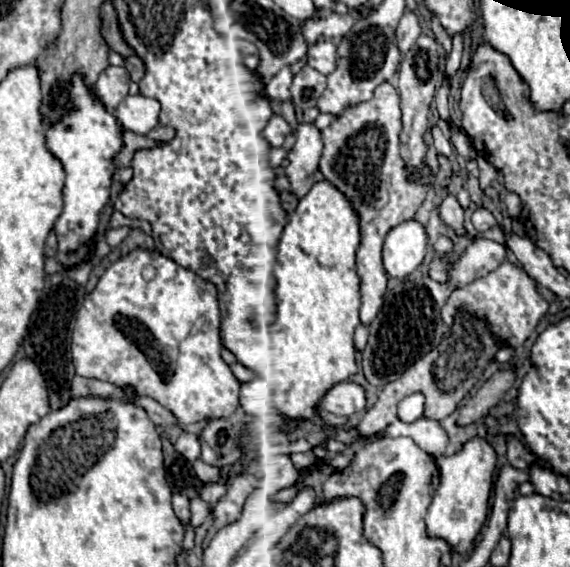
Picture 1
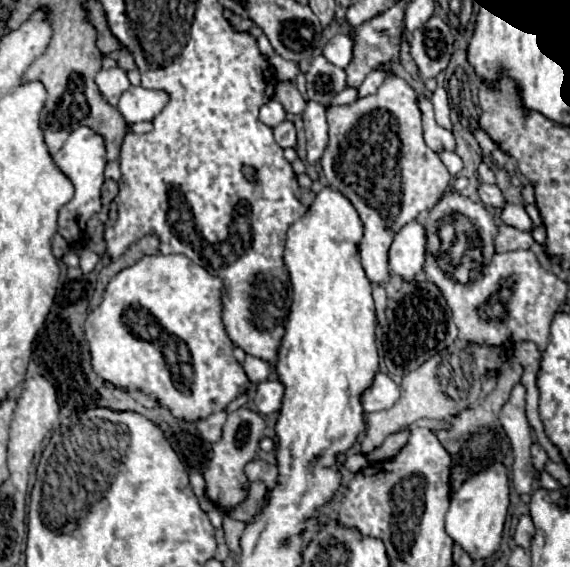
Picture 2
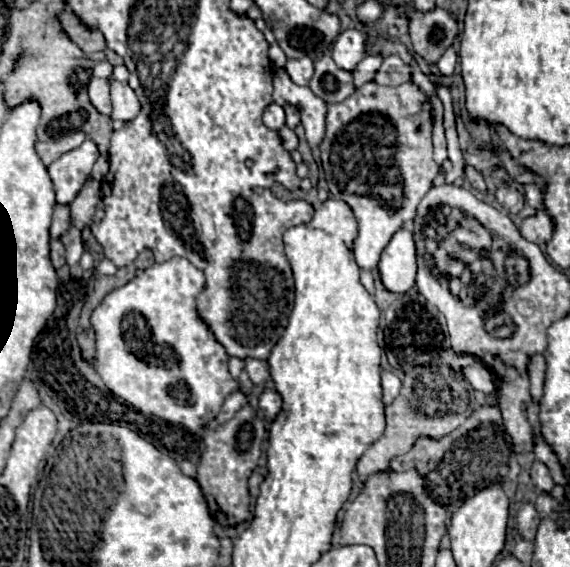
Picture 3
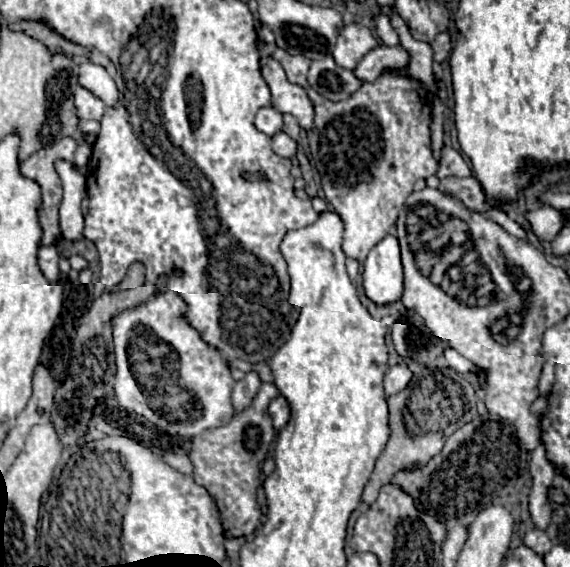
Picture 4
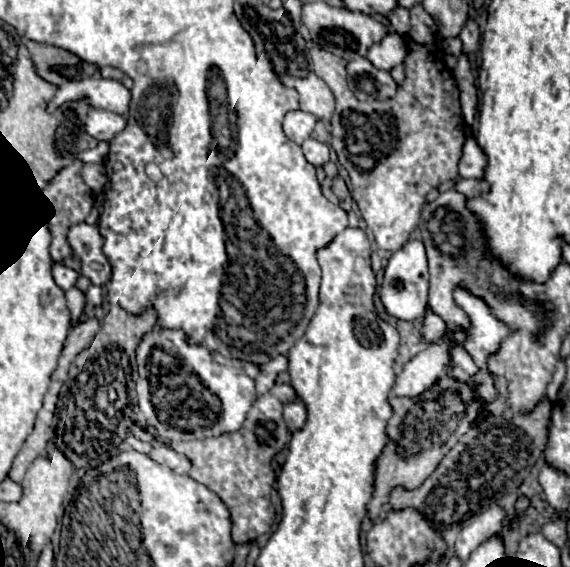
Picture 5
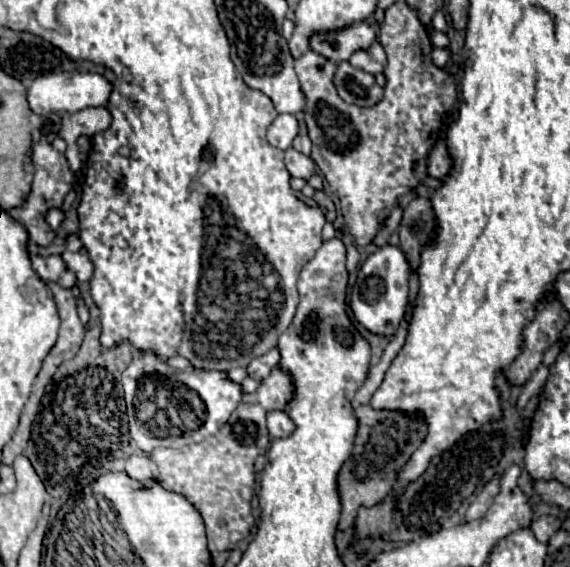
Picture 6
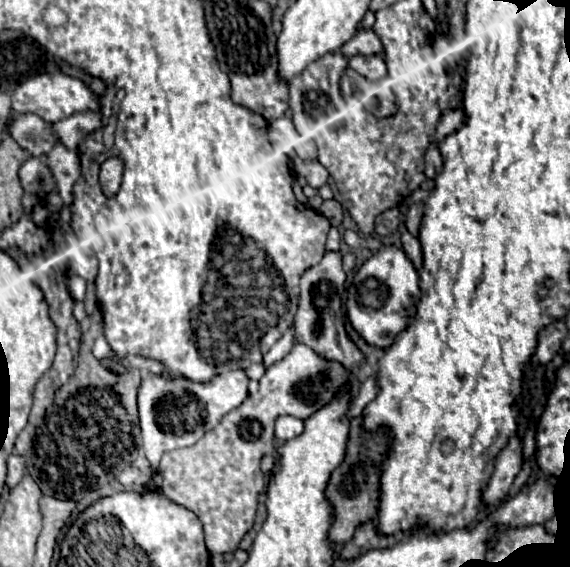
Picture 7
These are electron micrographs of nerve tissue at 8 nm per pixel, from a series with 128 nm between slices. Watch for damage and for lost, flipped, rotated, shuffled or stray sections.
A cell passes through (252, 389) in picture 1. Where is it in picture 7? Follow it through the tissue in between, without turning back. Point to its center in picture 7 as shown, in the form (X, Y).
(288, 429)

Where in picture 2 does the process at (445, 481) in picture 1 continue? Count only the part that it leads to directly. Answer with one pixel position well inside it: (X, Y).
(476, 519)

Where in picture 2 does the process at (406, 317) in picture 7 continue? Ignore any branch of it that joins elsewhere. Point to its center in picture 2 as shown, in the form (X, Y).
(407, 251)

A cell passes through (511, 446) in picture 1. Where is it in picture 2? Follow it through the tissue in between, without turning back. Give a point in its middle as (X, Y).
(539, 459)

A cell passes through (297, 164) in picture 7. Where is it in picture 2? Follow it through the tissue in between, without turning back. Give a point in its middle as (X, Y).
(286, 136)

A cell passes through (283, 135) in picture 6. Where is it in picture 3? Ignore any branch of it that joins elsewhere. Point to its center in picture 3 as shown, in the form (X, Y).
(274, 117)

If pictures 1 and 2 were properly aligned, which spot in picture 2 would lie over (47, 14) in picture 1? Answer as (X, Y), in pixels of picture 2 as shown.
(53, 8)

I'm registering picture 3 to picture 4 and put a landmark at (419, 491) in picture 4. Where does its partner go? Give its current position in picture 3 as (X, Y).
(412, 490)

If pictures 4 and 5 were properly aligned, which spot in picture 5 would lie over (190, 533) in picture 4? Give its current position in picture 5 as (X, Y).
(203, 531)

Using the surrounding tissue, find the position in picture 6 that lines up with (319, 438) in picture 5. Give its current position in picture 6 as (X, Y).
(299, 439)

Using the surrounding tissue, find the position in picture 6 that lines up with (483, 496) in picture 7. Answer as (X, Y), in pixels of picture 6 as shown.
(479, 498)

